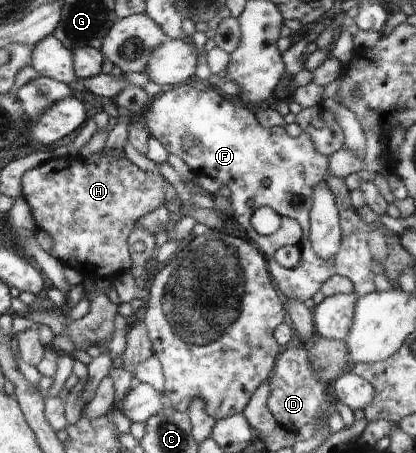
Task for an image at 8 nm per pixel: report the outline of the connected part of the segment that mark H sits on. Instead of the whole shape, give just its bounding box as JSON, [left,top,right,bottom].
[22,149,167,282]

